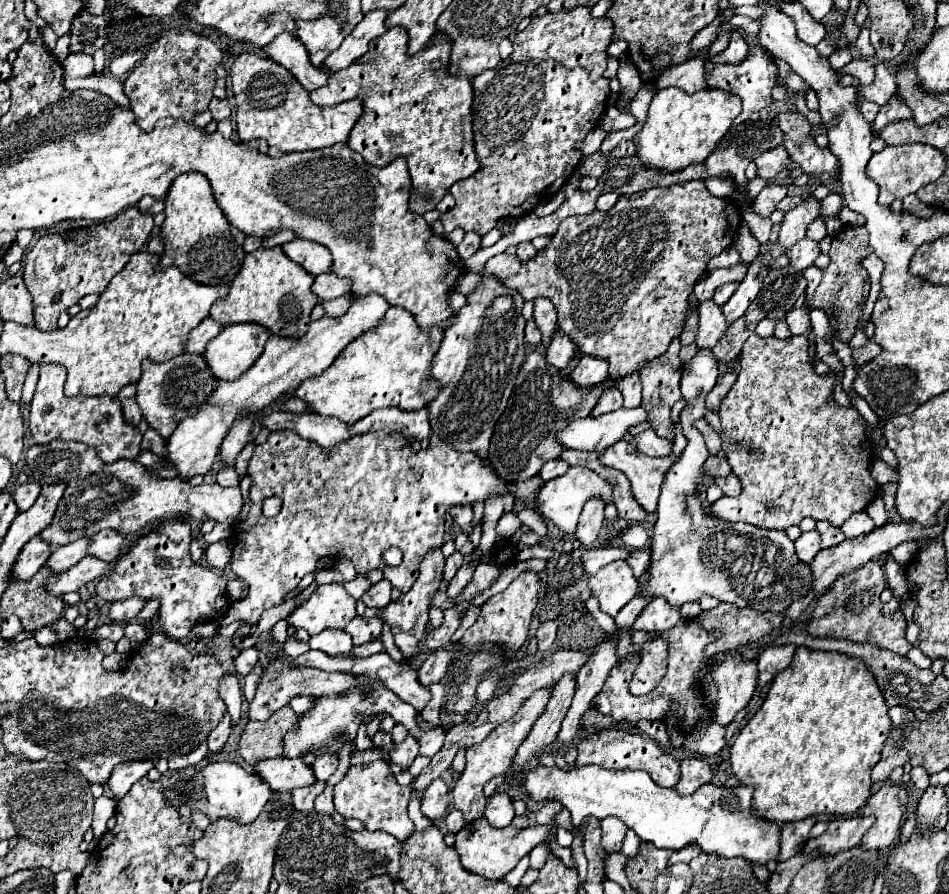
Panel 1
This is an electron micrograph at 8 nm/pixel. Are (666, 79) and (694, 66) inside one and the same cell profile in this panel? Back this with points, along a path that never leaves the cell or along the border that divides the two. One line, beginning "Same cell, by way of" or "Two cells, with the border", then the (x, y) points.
Same cell, by way of (680, 71)

